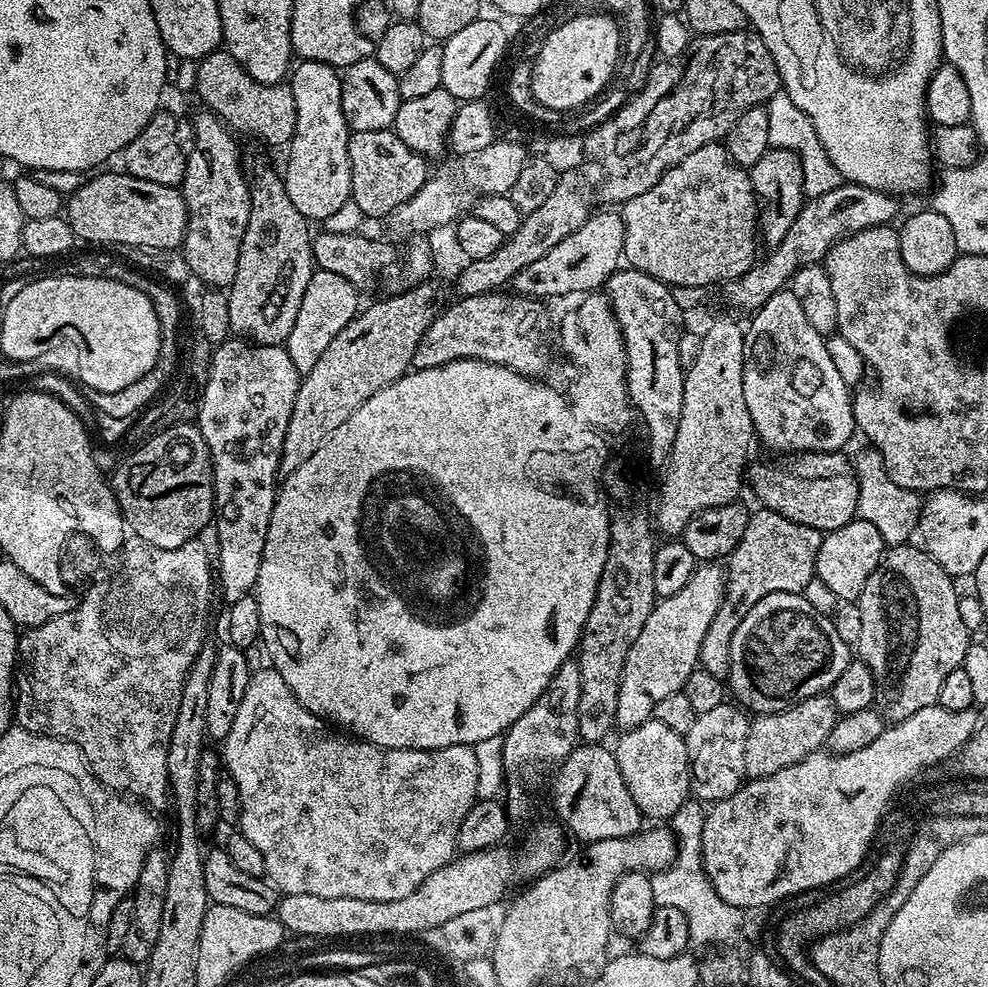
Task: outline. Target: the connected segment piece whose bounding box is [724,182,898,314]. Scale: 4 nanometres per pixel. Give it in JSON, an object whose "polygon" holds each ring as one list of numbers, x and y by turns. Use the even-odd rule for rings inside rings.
{"polygon":[[841,182,834,190,826,190,826,194,805,199,798,218,794,218,794,226,786,230,786,238,777,248,767,253,764,261,753,263,748,271,736,280,727,281,724,296,736,308,747,314,756,312,774,294,789,287,792,276,800,268,808,265,819,265,833,244,870,226,892,224,896,216,897,197,886,192,875,192,861,184]]}

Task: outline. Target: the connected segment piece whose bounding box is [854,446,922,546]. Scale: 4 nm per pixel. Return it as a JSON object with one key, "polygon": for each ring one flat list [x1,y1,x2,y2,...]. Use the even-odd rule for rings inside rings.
{"polygon":[[864,446,864,449,854,456,854,460,858,465,856,477,860,483,858,506,856,507,859,519,878,526,878,534,882,534,885,545,895,546,909,543,920,526,921,493,906,490,895,484,886,474,882,454,878,454,876,448]]}

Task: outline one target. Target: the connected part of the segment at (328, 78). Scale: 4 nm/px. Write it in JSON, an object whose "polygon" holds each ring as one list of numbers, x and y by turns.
{"polygon":[[300,60,291,69,290,87,294,94,294,106,298,114,296,129,292,140,286,146,288,152,288,165,282,168,286,194,290,194,290,202,298,209,309,222,327,222,330,214,342,210,342,206,349,203,352,187,350,186,350,158,348,157,348,138,350,129,346,118,342,114,342,86,341,73,329,64,314,62,313,60]]}

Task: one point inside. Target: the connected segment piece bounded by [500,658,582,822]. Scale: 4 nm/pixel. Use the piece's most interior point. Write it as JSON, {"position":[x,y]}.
{"position":[535,745]}

